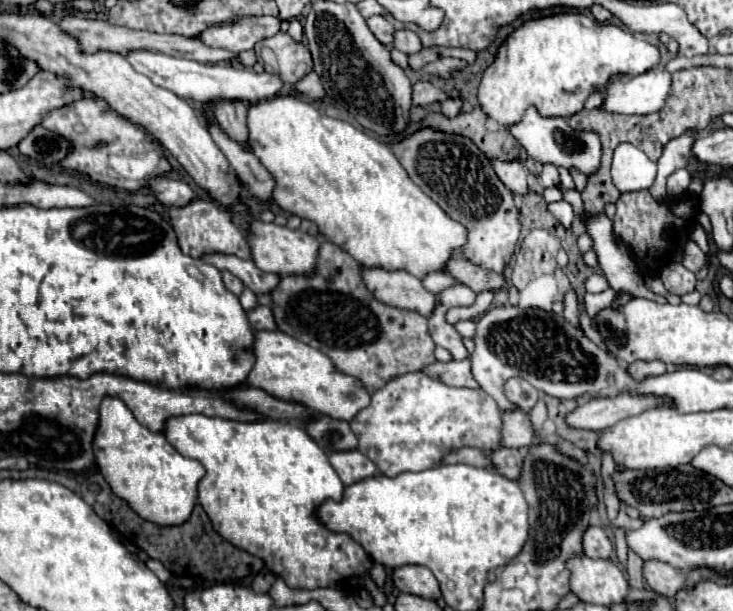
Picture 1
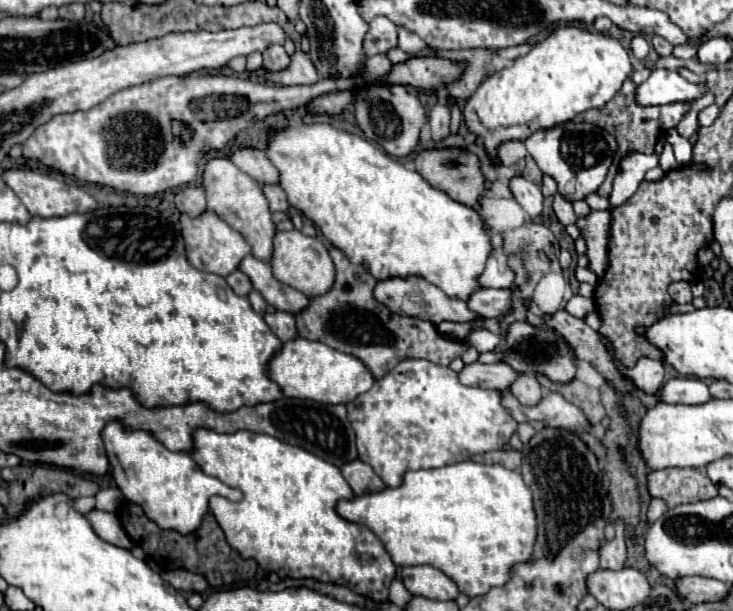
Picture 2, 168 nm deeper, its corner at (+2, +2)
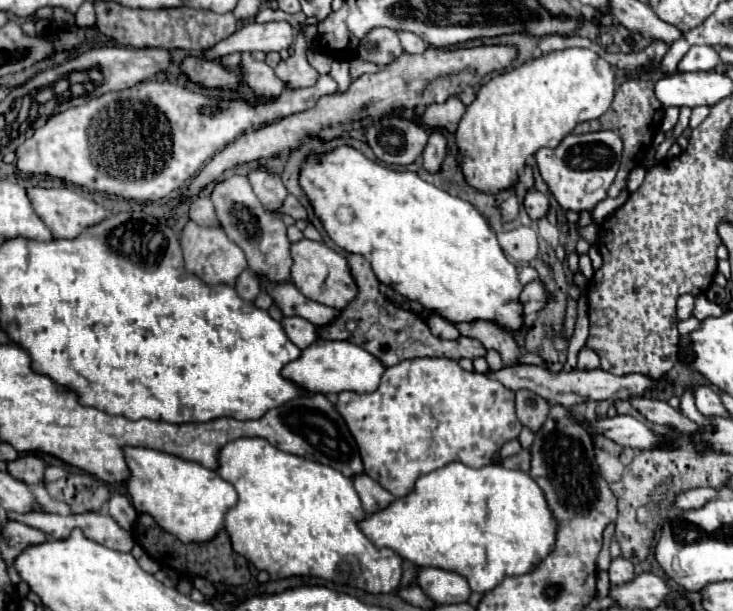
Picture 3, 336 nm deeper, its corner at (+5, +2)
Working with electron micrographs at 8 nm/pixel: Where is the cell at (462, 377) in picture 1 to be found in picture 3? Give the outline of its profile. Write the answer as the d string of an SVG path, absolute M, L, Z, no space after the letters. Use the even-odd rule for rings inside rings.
M510 365L510 367L502 367L498 371L488 371L488 377L494 377L496 381L500 381L502 385L506 385L512 391L518 389L530 389L534 393L538 393L542 399L546 399L550 405L566 405L566 409L570 409L576 403L584 403L584 401L598 401L598 399L630 399L632 395L644 395L648 393L648 389L652 387L664 387L664 381L656 381L644 375L626 375L626 377L614 377L612 373L606 373L604 369L590 369L590 371L582 371L582 369L574 369L570 373L560 371L560 373L552 373L544 367L538 365Z

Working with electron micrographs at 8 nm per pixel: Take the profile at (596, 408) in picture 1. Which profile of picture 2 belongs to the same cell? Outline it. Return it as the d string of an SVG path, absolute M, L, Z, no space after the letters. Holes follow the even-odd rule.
M677 377L669 379L661 387L661 399L665 403L685 403L685 405L699 405L711 399L709 387L703 379L697 377Z

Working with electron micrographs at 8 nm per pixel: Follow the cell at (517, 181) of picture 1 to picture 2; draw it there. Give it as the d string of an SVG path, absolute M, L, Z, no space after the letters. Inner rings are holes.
M515 177L511 179L511 193L515 195L517 203L529 213L531 219L541 215L543 209L543 195L541 195L541 187L523 179L523 177Z

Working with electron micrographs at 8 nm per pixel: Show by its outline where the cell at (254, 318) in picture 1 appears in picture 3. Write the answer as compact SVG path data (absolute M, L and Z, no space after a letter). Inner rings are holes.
M284 317L284 319L280 321L280 325L282 325L286 337L288 337L296 347L300 347L300 349L308 347L312 341L318 339L316 327L314 327L310 321L302 319L302 317Z

